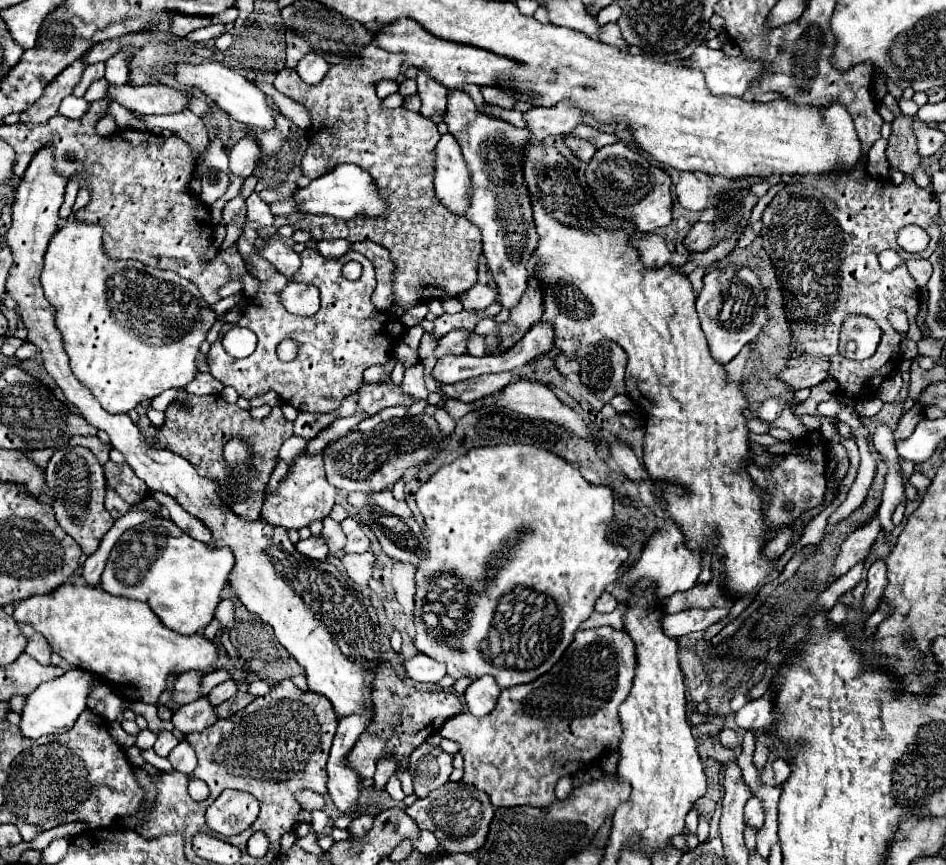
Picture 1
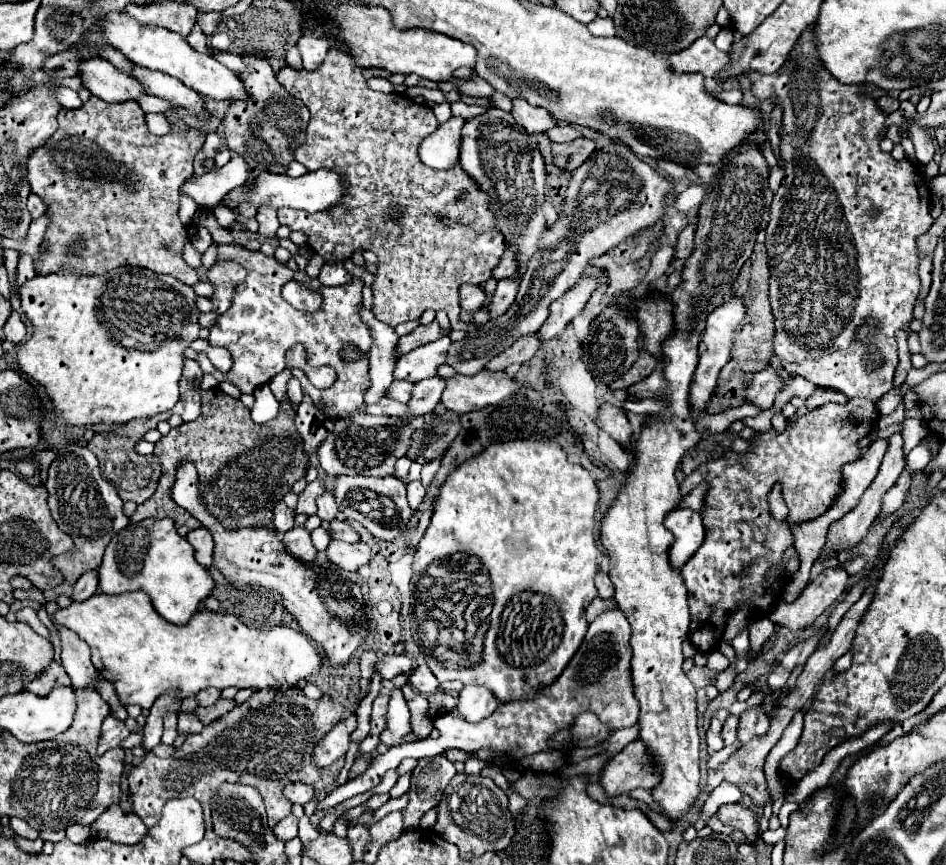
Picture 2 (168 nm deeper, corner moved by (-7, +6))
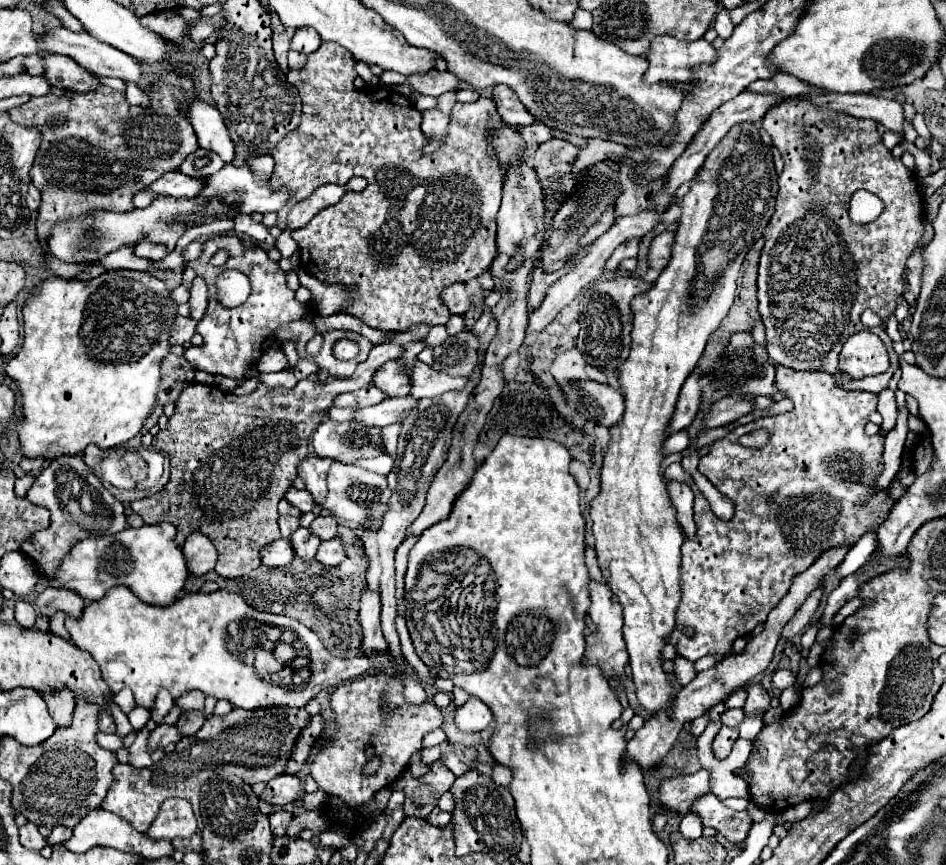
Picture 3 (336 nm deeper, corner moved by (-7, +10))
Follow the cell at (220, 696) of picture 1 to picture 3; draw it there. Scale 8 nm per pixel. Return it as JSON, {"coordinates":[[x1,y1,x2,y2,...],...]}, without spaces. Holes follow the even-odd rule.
{"coordinates":[[188,691,184,697,180,697,176,701,176,705,182,707,182,711,198,711,198,709,204,709,204,699,206,695,202,691]]}

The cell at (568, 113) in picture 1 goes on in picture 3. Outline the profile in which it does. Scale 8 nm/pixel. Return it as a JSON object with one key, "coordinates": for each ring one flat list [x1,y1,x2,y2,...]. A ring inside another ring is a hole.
{"coordinates":[[496,85,494,87,494,103,496,109,502,117,502,121,506,121,508,125,532,125,536,119,534,115,518,101,516,93,506,87,506,85]]}

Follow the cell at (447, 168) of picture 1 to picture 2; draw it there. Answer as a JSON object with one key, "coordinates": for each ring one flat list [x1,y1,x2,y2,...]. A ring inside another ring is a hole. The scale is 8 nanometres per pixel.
{"coordinates":[[450,117,446,123,438,125,438,129,420,143,420,161,432,169,448,169,450,165,454,165,458,161,462,125,462,117]]}

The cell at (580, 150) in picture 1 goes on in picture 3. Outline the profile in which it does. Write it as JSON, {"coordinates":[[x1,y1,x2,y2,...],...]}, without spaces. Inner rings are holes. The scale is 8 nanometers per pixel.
{"coordinates":[[552,137,550,141,542,143,534,153,534,169,538,177,550,177,550,175,566,175,576,159,578,159,578,147,572,145,566,139]]}

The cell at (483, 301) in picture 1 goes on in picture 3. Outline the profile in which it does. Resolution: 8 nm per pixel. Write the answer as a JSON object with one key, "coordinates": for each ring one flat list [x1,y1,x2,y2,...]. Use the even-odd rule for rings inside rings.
{"coordinates":[[462,283,458,285,450,285,442,291,442,301,448,305,448,309,454,313,454,315,464,315,470,307,470,293,466,291,466,287]]}

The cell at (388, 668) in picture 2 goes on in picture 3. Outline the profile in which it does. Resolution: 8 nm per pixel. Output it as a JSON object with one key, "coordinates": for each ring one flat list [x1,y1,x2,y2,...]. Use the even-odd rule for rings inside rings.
{"coordinates":[[126,587,108,589,98,601,84,607,82,617,66,617,66,629,72,635,72,643,88,651,100,665,102,679,108,683,112,693,122,689,132,689,136,703,150,709,158,691,164,687,174,699,182,697,186,691,200,689,216,699,228,699,234,707,256,709,256,707,304,707,322,689,336,685,346,679,356,679,360,675,376,673,374,659,366,655,340,659,326,651,318,635,304,627,300,621,286,615,272,615,256,609,238,609,244,599,236,593,214,591,214,593,186,593,170,607,154,607,142,603],[254,620,257,623,294,629,302,637,309,652,310,681,302,689,278,689,272,681,266,681,250,665,242,665,236,657,230,657,226,649,226,625,231,622]]}

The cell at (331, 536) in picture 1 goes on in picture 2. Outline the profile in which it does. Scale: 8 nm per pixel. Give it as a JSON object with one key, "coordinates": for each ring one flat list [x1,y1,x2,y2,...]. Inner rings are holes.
{"coordinates":[[324,491,318,499,316,499,316,505,318,505,318,517,322,519,322,521,332,521,334,517,336,517,336,513,338,513,338,505,336,505,336,501,334,501,334,495,330,493,330,491]]}

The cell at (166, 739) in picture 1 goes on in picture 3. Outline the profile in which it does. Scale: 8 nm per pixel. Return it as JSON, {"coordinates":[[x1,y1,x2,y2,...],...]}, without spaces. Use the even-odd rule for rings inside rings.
{"coordinates":[[160,691,160,693,158,693,158,697,156,697,156,701,154,701,154,707,150,709,152,719,156,721,156,725,160,725,160,723,164,721,164,717,166,717,166,715,168,715,168,711,172,709,172,705,174,705,174,699,170,697,170,693]]}

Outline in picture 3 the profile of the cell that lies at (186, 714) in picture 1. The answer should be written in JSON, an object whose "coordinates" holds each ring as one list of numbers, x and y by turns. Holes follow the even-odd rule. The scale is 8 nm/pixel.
{"coordinates":[[158,725,152,733,150,733,150,741,148,741,148,751,156,751,156,749,164,749,168,743,176,743,178,739,182,739,182,735,178,733,176,725]]}

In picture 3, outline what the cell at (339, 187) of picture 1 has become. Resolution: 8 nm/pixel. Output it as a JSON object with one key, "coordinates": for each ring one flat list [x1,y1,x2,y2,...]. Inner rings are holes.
{"coordinates":[[226,163,218,173,206,177,206,187,196,199,174,199,174,197,158,197,146,209,134,209,130,213,110,213,100,211,86,219,74,219,60,223,52,229,52,237,48,239,50,253,62,261,80,263,80,261,96,261,102,255,116,251,120,245,136,245,140,235,146,233,152,241,166,243,168,249,174,249,178,237,194,225,212,223,216,219,232,219,236,213,268,213,280,211,288,205,292,191,288,187,272,189,270,179,260,183,256,181,256,173,246,163]]}

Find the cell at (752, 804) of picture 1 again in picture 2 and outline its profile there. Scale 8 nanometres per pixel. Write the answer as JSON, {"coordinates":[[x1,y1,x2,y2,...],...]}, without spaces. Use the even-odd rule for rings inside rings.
{"coordinates":[[736,803,736,805,722,805,716,815,724,825,742,831,748,841,758,839,758,815,754,811]]}

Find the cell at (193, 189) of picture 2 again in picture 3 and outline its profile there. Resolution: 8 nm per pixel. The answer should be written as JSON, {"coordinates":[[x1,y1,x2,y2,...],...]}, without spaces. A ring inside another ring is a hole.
{"coordinates":[[172,171,166,173,164,177,160,177,158,181,154,181,150,185,150,193,156,195,172,195,172,197,196,197,202,191,202,185,206,181,204,179,194,179,194,177,186,177,184,173]]}

